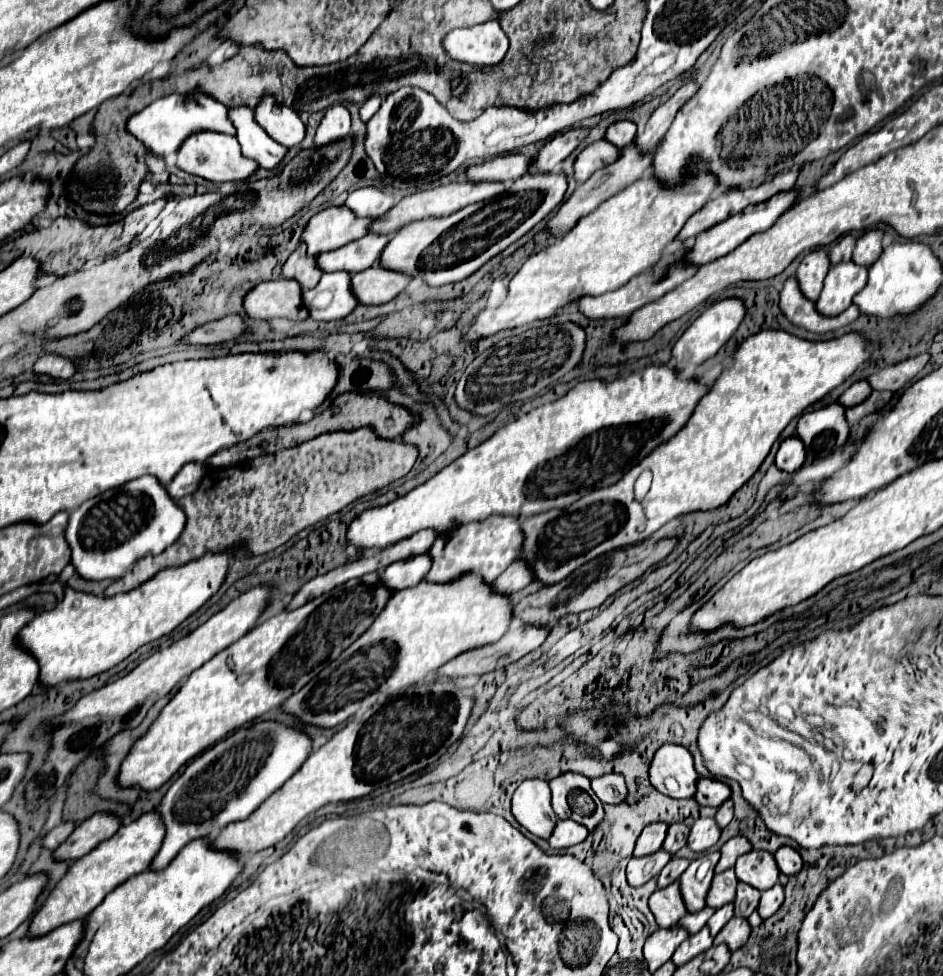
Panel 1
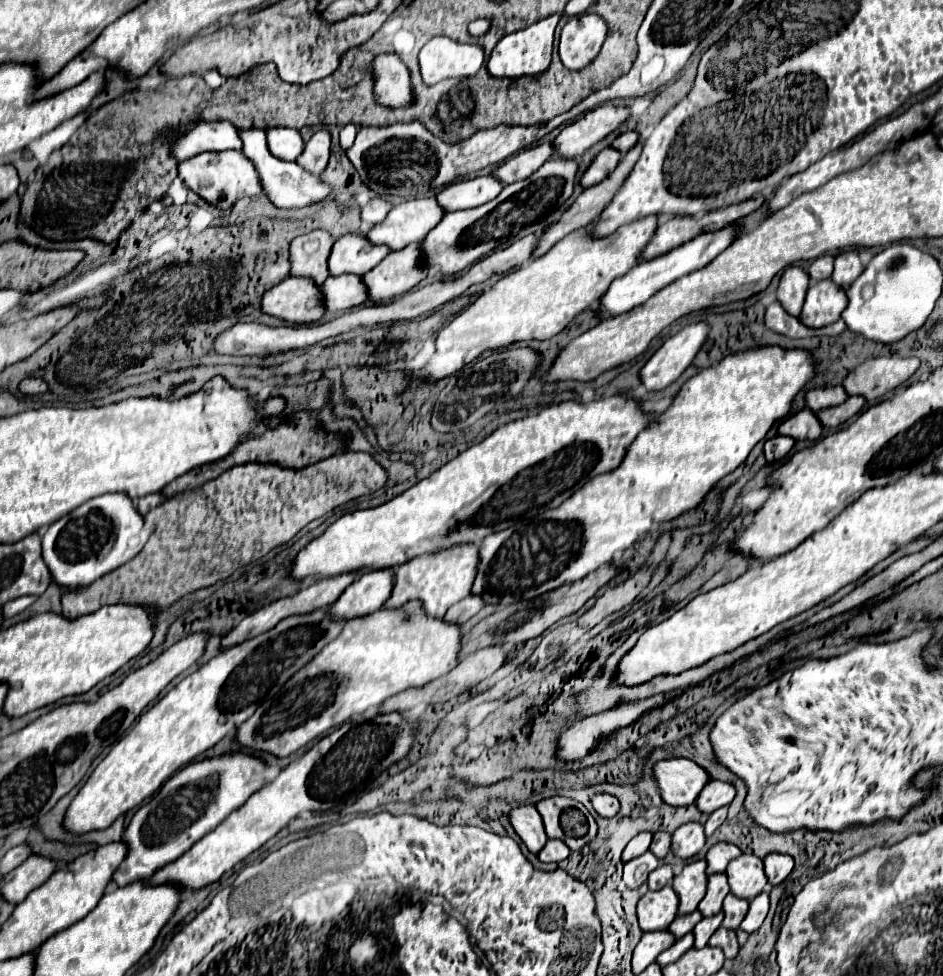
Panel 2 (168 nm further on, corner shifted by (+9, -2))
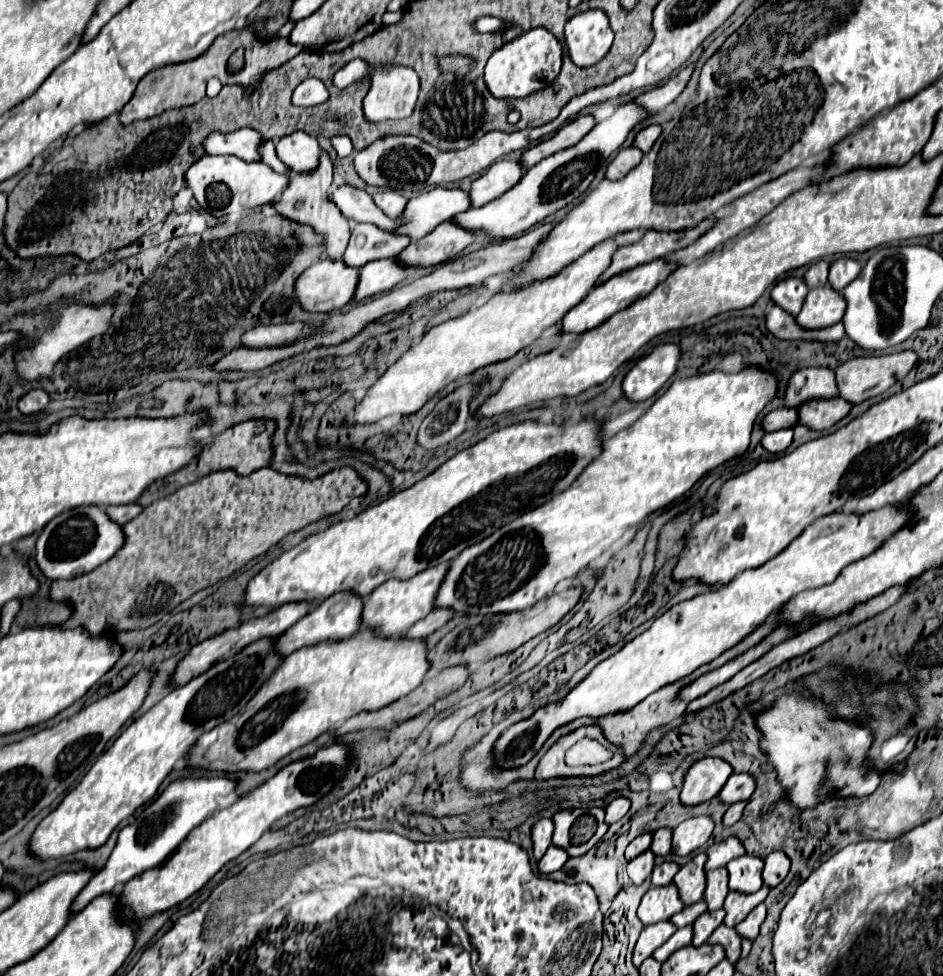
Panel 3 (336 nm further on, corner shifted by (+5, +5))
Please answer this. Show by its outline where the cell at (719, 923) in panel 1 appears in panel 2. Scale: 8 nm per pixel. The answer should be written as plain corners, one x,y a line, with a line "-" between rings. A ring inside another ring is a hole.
722,912
710,916
710,918
702,918
696,926
694,926
694,936
696,936
696,942
694,942
694,948
704,948
708,944
708,938
720,928
722,924

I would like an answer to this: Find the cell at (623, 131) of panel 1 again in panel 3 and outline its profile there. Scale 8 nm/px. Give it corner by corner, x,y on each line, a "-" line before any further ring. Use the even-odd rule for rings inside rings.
650,125
650,127
642,129
634,139
634,147
638,147
642,153
648,153
648,149
652,149
652,145
660,137
660,133
662,133
660,125

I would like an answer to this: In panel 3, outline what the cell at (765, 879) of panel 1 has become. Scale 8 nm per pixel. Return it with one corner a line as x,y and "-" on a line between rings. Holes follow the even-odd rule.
742,855
726,865
730,873
730,889
738,893
756,893
762,887
764,861
760,857

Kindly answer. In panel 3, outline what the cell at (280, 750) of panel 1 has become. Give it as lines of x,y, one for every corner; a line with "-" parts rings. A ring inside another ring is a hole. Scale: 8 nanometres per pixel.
186,777
186,779
178,779
178,781
170,783
166,787
166,791
152,805
148,805
148,809
144,809
142,815
132,825
128,825
120,831
118,843
116,843
110,859
106,861
104,869
100,869
92,877
92,881
88,881
88,885
78,893
76,901
72,903
72,915
82,911
94,897
110,895
112,891
116,891
120,885
124,885
132,877
164,863
174,853
176,845
180,845
184,841
184,837
196,825
200,825
210,813
214,813
218,807
218,801
222,797
228,797
234,791
234,787
236,787
236,783
228,777
210,777
210,779

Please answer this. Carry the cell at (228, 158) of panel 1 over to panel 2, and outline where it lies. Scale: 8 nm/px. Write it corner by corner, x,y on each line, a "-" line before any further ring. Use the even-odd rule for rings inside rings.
236,150
202,152
200,156
192,156
178,164
178,178
190,190
200,194
204,200
208,200
212,204
224,204
224,206
218,206
222,210
230,208
236,200
240,200
244,196
254,196
254,194
262,192
260,178
258,178
254,164
242,152
236,152

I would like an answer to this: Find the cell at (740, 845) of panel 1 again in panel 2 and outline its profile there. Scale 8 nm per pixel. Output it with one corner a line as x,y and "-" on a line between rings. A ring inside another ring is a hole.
718,842
714,844
708,854
706,854
706,862
708,862
708,868
706,868
706,874
716,874
716,872
724,872
728,862
738,858
742,852
738,846
734,844
728,844
728,842

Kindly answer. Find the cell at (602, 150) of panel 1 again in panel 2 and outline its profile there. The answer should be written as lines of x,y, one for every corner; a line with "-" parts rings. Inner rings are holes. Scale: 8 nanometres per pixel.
604,148
602,152
596,154
596,158
592,160
592,164
586,168
586,172
582,174
580,178
580,186
582,188
588,188
588,186
594,186
598,182
602,182
618,164
620,160
620,152
614,150
614,148

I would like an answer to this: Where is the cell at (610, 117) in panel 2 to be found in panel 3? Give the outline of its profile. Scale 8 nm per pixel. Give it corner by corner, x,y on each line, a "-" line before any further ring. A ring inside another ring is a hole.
694,63
688,65
688,67
684,67
676,75
672,75
664,85
658,85
652,91
636,97
636,103
644,105
648,109
648,113
658,113
660,109
664,109
666,105
670,105
684,91
684,87
688,85
692,73
694,73

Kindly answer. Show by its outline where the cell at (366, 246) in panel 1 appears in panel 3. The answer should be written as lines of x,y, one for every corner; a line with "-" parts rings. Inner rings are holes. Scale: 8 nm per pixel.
358,223
350,235
350,243
344,251
344,263
350,267
366,265
368,261
396,257
410,243
408,235
388,233
370,223

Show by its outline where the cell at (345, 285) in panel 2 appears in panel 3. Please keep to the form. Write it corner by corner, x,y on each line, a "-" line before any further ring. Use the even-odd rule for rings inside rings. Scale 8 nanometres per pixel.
378,259
360,267
360,283
356,287
354,299
366,299
380,295
396,287
406,279
406,267
398,259

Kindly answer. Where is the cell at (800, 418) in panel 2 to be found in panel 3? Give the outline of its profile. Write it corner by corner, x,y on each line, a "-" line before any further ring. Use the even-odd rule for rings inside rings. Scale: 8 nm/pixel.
780,407
776,411
770,411
764,419
762,419
762,429
766,433
770,431
780,431
780,429
788,429
794,427
792,425
792,415
796,415
796,409
788,409
788,407

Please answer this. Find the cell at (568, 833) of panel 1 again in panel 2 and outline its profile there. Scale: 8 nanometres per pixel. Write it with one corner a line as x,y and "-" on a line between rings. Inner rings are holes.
548,840
548,842
544,844
544,848
540,850
538,858
540,858
542,862
560,862
560,860
564,860
568,854
570,854
570,848
568,848
562,840

